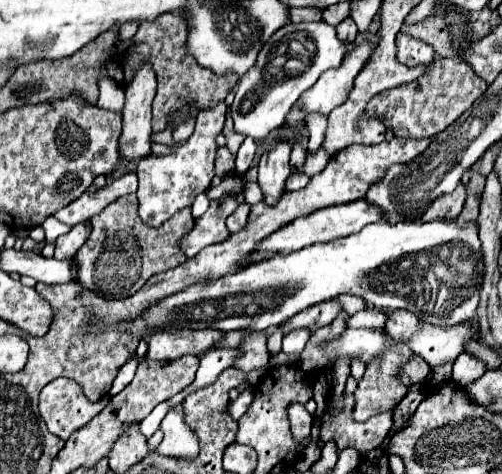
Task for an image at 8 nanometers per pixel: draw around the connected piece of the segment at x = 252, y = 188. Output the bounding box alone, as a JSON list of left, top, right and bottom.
[243,182,263,205]

